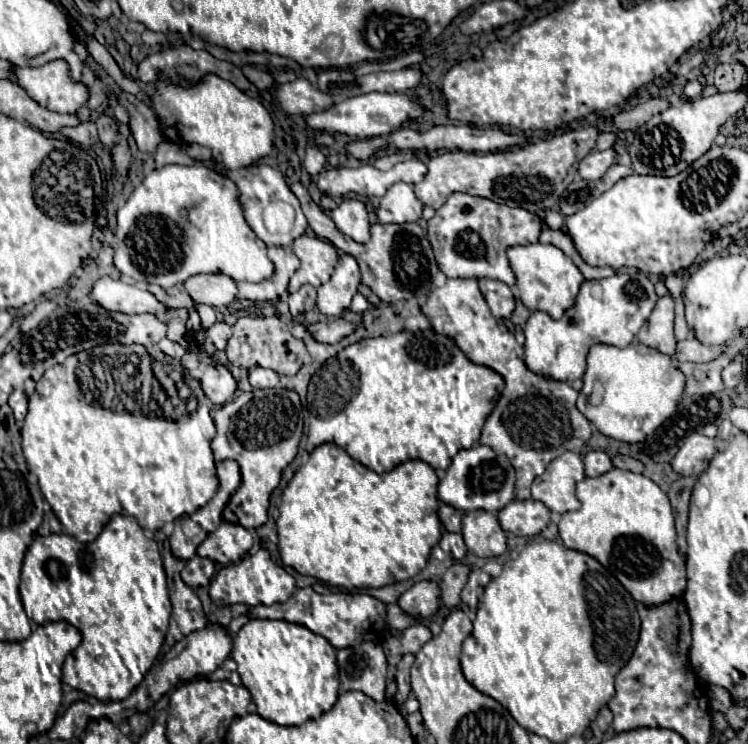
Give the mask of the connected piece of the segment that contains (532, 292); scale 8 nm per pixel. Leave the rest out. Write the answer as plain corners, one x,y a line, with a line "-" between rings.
528,244
528,246
512,246
508,248
508,260
516,274
516,288
520,292
520,300
524,306
534,312
542,310
550,314
554,320
562,316
576,302
576,294
584,284
584,276
560,248
552,244

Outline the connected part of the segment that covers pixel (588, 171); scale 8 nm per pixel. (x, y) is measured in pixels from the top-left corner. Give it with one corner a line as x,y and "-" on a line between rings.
602,150
602,152
590,152
578,166
578,174
584,180
600,180
606,170
616,162
616,152
610,150

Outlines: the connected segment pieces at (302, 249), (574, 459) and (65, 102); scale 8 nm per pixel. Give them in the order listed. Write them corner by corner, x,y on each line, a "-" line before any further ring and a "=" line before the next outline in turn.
302,234
294,240
292,248
300,258
300,268
290,278
290,292
298,290
302,284
312,284
318,288
322,283
328,282
338,264
338,250
332,246
332,242
=
562,454
552,460
542,476
532,484
532,498
544,502
552,512
578,510
576,478
584,478
584,460
580,454
=
52,60
38,68
14,68
18,84
44,108
60,114
76,114
88,102
84,82
70,78
64,60

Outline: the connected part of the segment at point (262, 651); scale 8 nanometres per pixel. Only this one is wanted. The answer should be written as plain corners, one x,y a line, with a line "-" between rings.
250,620
234,636
232,658
238,664
242,684
250,688
258,714
270,722
298,726
308,719
320,718
338,700
336,650
326,638
310,632
306,626
282,620

